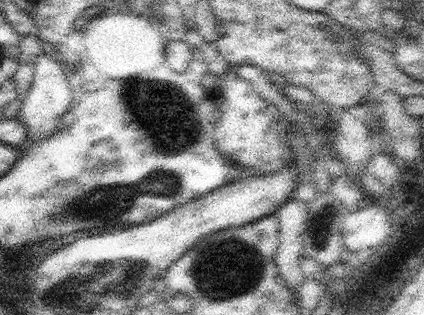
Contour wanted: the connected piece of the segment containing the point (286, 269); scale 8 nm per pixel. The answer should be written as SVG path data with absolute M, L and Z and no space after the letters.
M288 202L275 215L279 221L279 248L275 257L276 267L292 294L298 294L305 279L301 268L303 234L307 228L309 206L302 202Z

